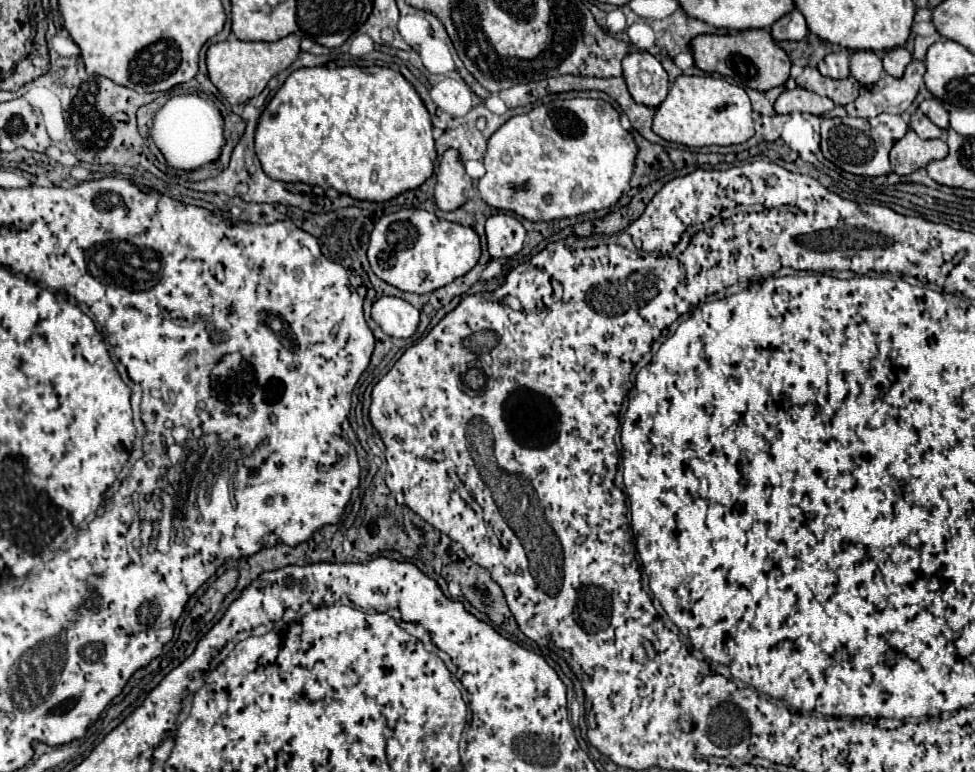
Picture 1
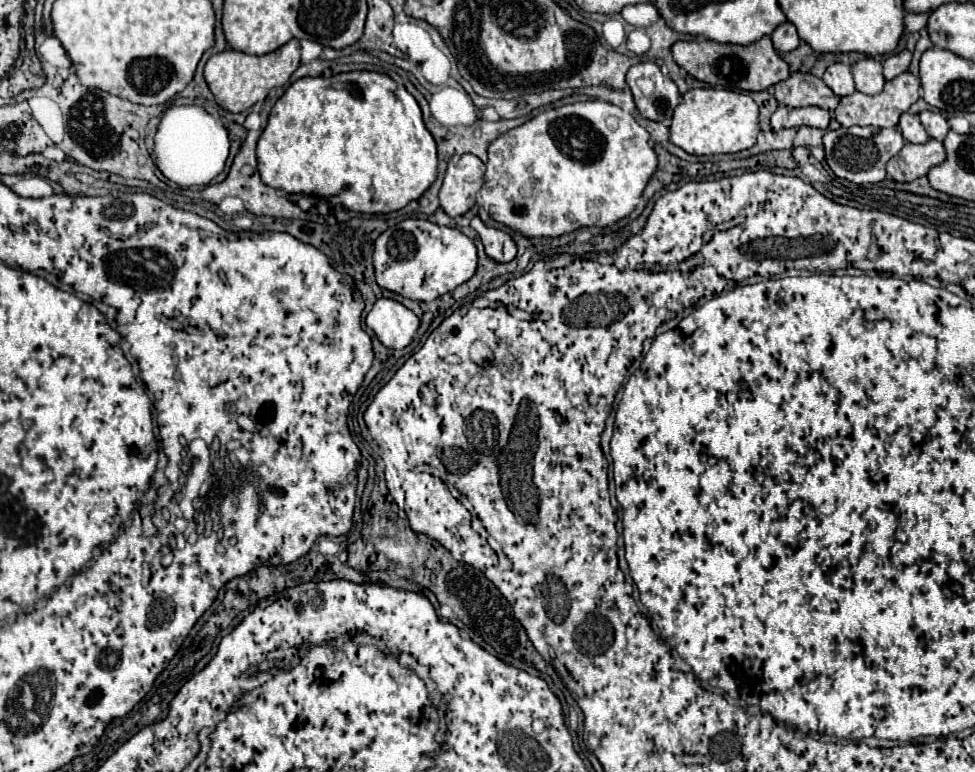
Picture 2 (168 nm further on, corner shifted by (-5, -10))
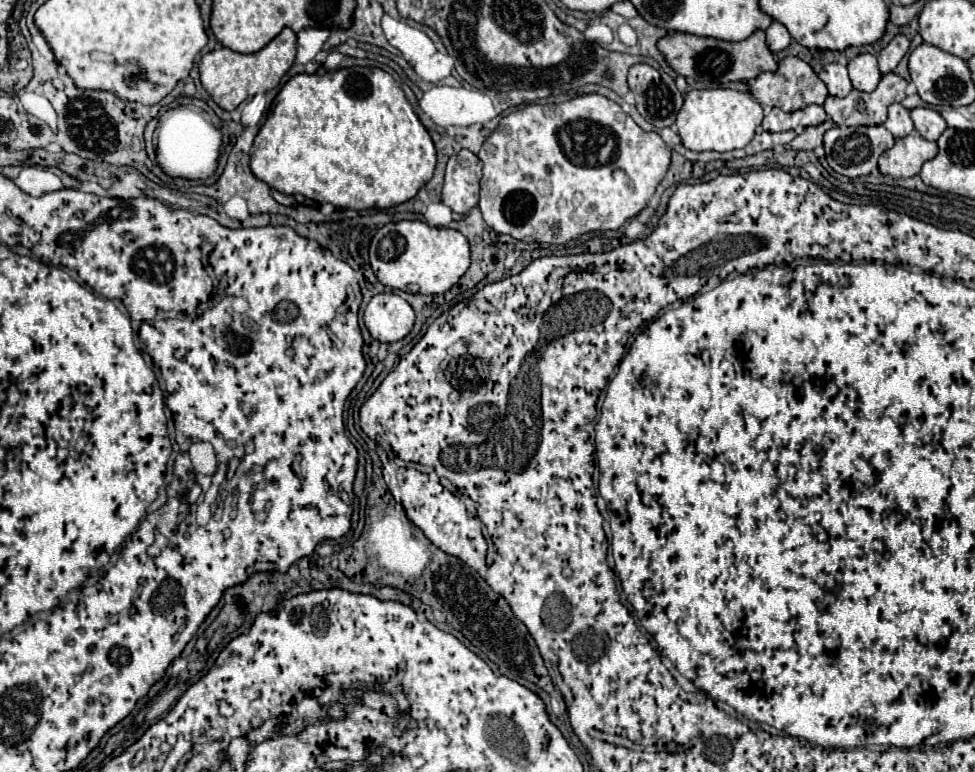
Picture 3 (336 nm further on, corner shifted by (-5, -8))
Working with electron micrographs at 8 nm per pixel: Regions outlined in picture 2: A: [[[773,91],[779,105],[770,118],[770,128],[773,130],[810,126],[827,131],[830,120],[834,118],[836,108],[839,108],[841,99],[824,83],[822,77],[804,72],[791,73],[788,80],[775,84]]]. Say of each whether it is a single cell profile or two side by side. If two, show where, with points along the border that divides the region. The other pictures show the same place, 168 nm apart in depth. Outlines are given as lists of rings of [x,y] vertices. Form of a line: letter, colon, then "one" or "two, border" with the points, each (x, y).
A: two, border (779, 106), (784, 104), (790, 106), (818, 105), (833, 114)

